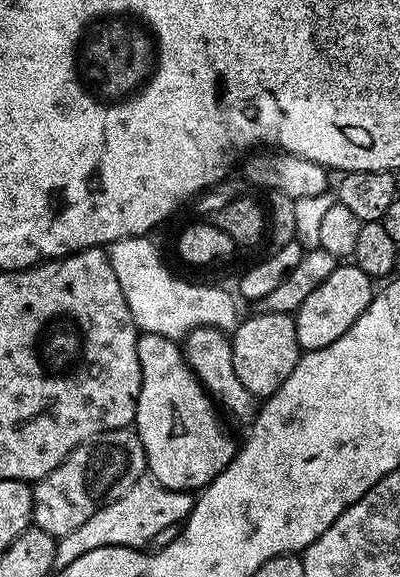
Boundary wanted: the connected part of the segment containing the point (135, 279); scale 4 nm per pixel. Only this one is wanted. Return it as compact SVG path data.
M147 236L121 238L109 245L109 255L113 274L117 274L117 282L121 282L121 294L125 294L125 302L140 333L161 334L165 338L179 342L198 328L222 328L228 334L235 331L235 325L241 319L241 313L235 309L236 297L234 295L231 297L223 288L210 288L207 284L190 284L187 280L178 280L163 265L163 260L159 257L159 252L155 249L151 238Z

